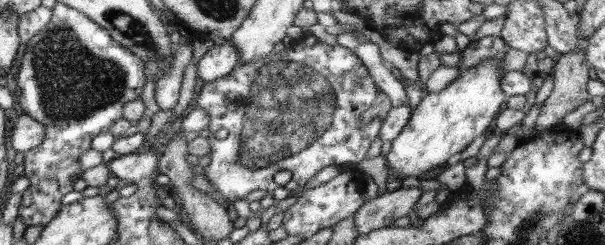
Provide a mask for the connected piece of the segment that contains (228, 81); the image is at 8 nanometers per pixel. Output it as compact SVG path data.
M305 36L302 39L297 39L296 43L285 45L285 48L277 50L277 52L273 51L273 53L265 57L253 58L253 60L245 62L245 64L237 64L237 67L231 73L213 81L205 82L201 91L199 91L199 97L195 99L196 107L203 109L211 119L208 138L210 146L208 156L211 157L211 163L205 167L203 176L217 193L218 199L230 206L233 202L245 199L245 195L248 196L252 191L263 190L273 194L273 191L280 187L275 183L274 179L275 174L279 171L291 172L293 177L291 177L289 183L285 183L284 188L293 192L293 190L303 188L306 184L311 184L315 175L325 167L359 164L361 160L366 159L371 143L380 135L379 127L371 127L373 123L361 124L361 113L367 111L367 109L373 109L373 105L377 105L377 97L381 97L379 95L381 92L383 91L373 81L373 77L371 77L369 69L365 67L365 63L352 50L347 49L344 45L328 45L319 41L317 44L309 45L309 41L305 41Z

